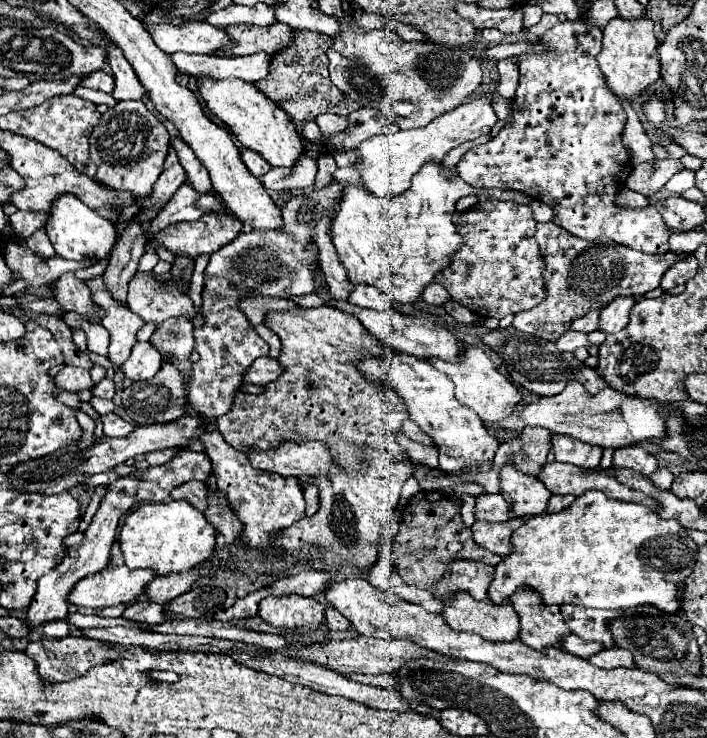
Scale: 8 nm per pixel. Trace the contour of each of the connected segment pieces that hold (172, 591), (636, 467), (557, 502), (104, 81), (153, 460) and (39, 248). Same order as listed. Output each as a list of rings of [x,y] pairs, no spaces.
[[[198,569],[184,571],[184,573],[170,573],[168,577],[156,577],[156,579],[152,579],[152,583],[148,583],[148,587],[144,587],[144,595],[148,597],[148,601],[164,605],[164,603],[172,601],[174,597],[192,589],[192,585],[198,579],[200,579]]]
[[[622,447],[614,451],[612,463],[616,467],[628,467],[632,471],[640,471],[642,475],[650,475],[658,469],[658,461],[642,447]]]
[[[552,495],[550,497],[550,503],[548,503],[548,513],[560,513],[562,509],[566,509],[566,507],[570,507],[572,503],[574,503],[574,495],[568,495],[568,497],[562,497],[562,495]]]
[[[94,71],[92,75],[84,77],[82,85],[90,87],[90,89],[104,91],[104,93],[112,93],[112,89],[114,89],[114,77],[108,75],[108,73],[104,73],[104,71]]]
[[[162,449],[162,451],[152,451],[152,453],[144,455],[144,457],[146,457],[146,461],[148,461],[150,465],[164,465],[164,463],[168,463],[168,459],[172,459],[172,455],[178,453],[178,451],[180,451],[180,449]]]
[[[38,229],[36,233],[32,233],[32,235],[26,239],[26,243],[28,243],[28,247],[30,247],[32,251],[36,251],[36,253],[42,255],[42,257],[52,257],[52,255],[56,255],[44,229]]]

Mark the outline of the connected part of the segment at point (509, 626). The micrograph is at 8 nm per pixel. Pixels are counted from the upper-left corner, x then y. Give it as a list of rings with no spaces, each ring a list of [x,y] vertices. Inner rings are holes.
[[[458,593],[452,601],[444,601],[442,615],[454,631],[478,633],[488,641],[516,641],[520,635],[520,621],[512,603],[496,607],[490,601],[476,601],[468,593]]]

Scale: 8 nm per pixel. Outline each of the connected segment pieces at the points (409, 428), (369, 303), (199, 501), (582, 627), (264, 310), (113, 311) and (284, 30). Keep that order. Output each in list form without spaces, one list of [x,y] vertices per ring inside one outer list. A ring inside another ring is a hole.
[[[406,421],[402,431],[404,431],[404,435],[410,437],[412,441],[418,441],[418,443],[422,443],[422,445],[432,445],[432,439],[428,439],[428,435],[424,435],[424,431],[422,431],[416,423],[412,423],[412,421]]]
[[[356,285],[356,287],[352,287],[352,293],[350,293],[348,301],[352,305],[374,309],[374,311],[390,311],[392,309],[390,299],[386,295],[382,295],[378,289],[374,289],[372,285]]]
[[[190,481],[188,485],[180,485],[172,491],[172,499],[186,499],[194,503],[198,511],[206,511],[208,507],[208,489],[200,481]]]
[[[562,605],[560,611],[574,635],[586,641],[600,641],[606,647],[614,645],[612,631],[608,631],[608,623],[624,615],[624,611],[596,611],[580,605]]]
[[[246,297],[240,301],[240,309],[250,319],[252,325],[264,325],[266,315],[272,311],[290,311],[300,305],[288,299],[272,299],[272,297]]]
[[[108,291],[100,295],[100,307],[108,311],[104,317],[104,327],[110,333],[110,353],[108,359],[114,367],[122,367],[130,355],[130,347],[136,343],[136,333],[144,325],[138,315],[132,315],[126,305],[118,305]]]
[[[274,21],[266,27],[254,27],[254,25],[232,25],[224,29],[232,39],[236,39],[236,45],[232,45],[226,51],[220,51],[222,57],[236,57],[236,55],[252,55],[252,53],[266,53],[276,55],[280,49],[292,45],[292,27],[286,23]]]

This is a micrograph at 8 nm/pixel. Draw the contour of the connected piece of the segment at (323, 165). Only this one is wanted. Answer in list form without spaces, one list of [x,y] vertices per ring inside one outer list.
[[[322,155],[318,159],[318,175],[316,175],[316,181],[314,181],[314,189],[322,189],[328,183],[332,183],[334,181],[334,177],[332,177],[334,171],[336,171],[336,163],[334,163],[332,155]]]

